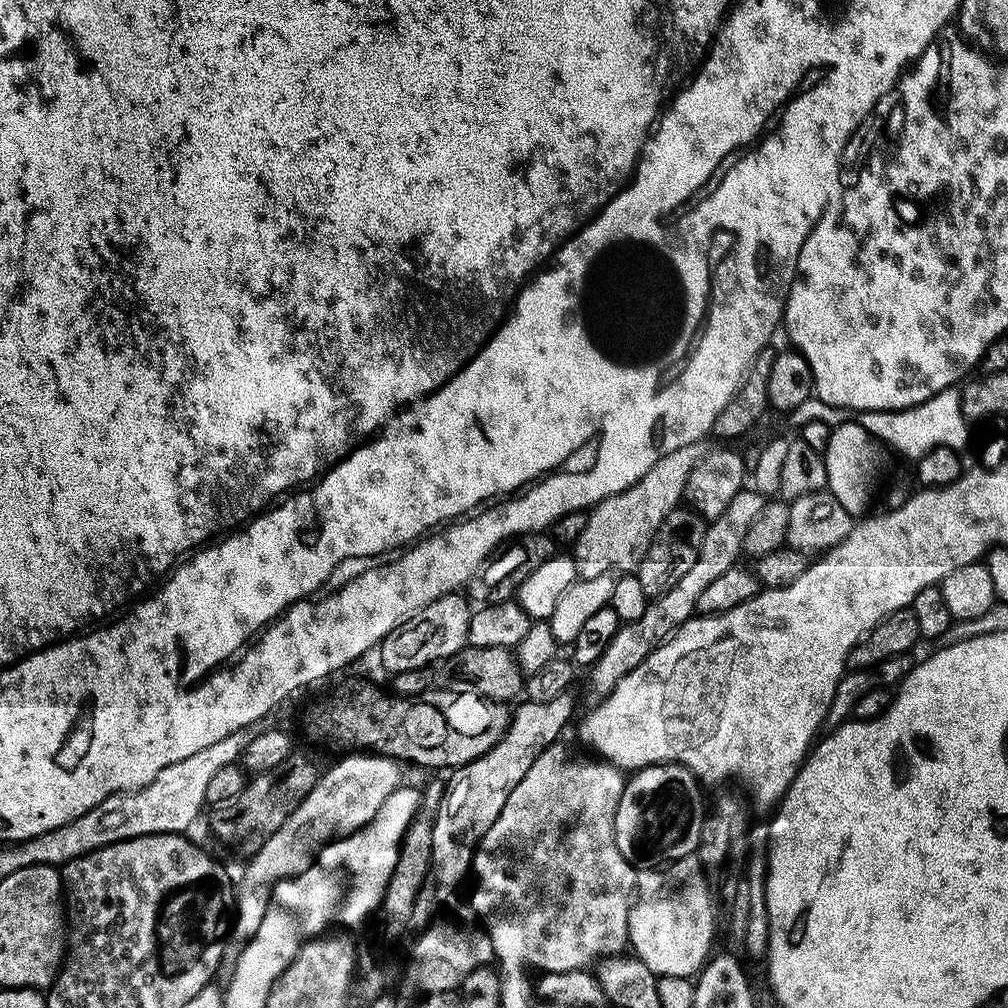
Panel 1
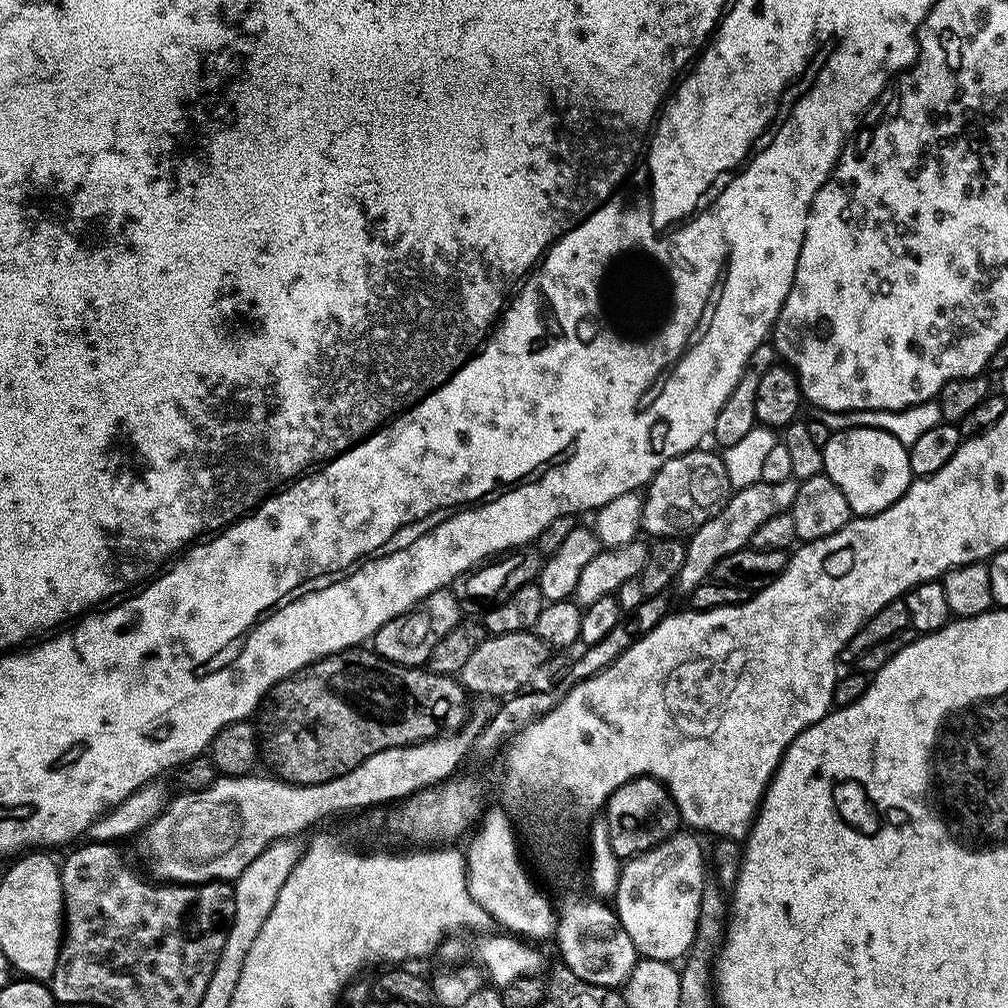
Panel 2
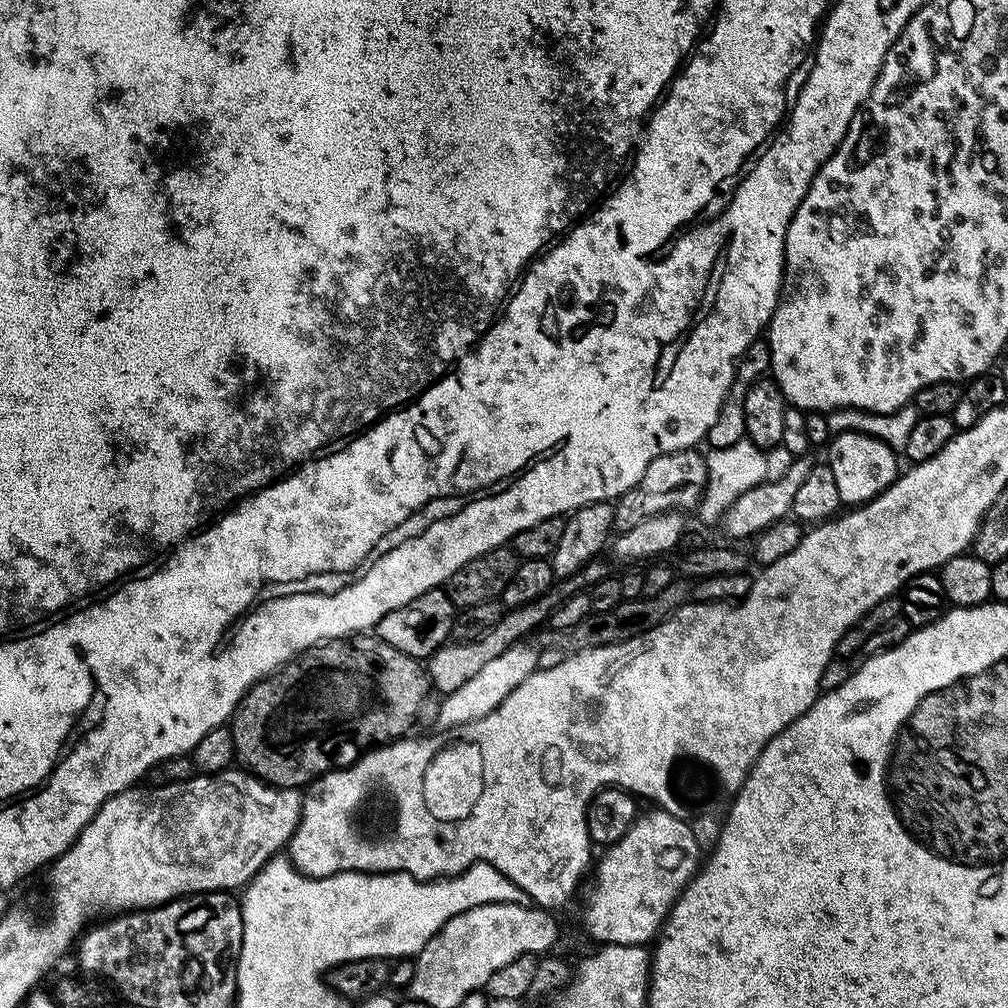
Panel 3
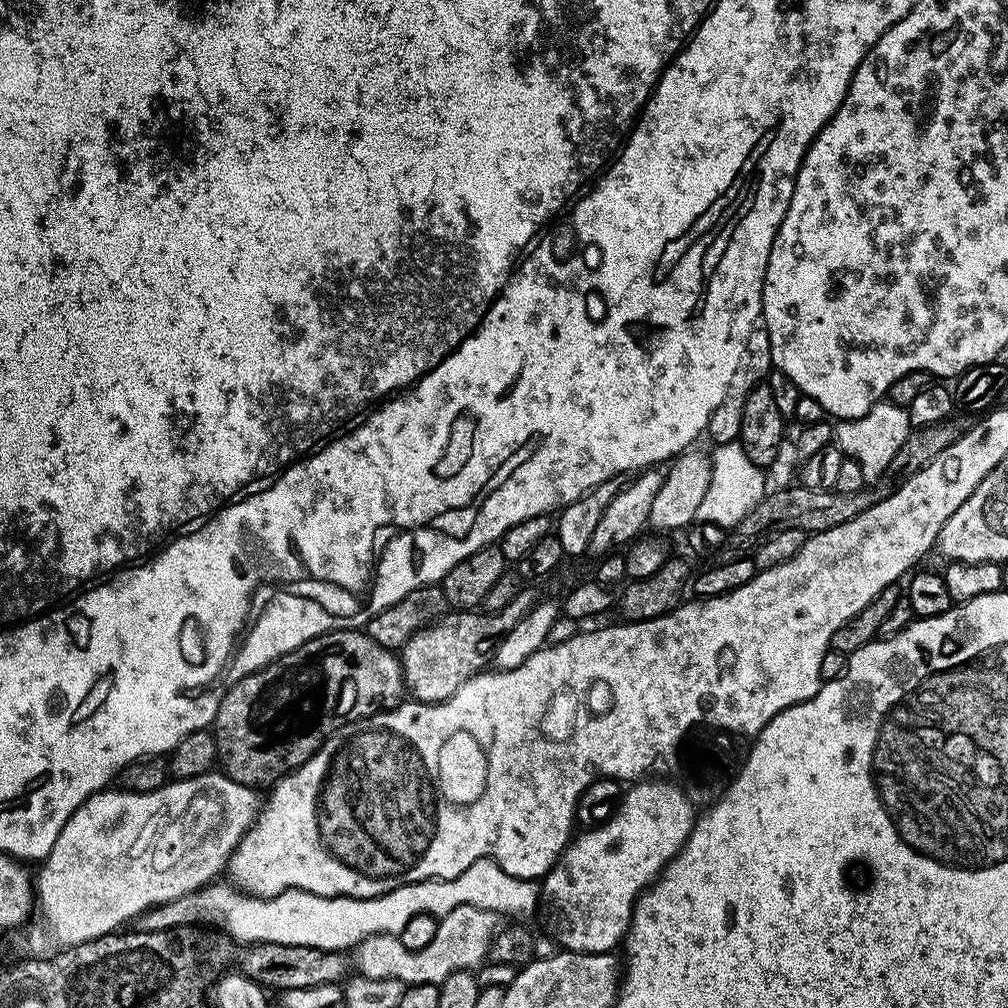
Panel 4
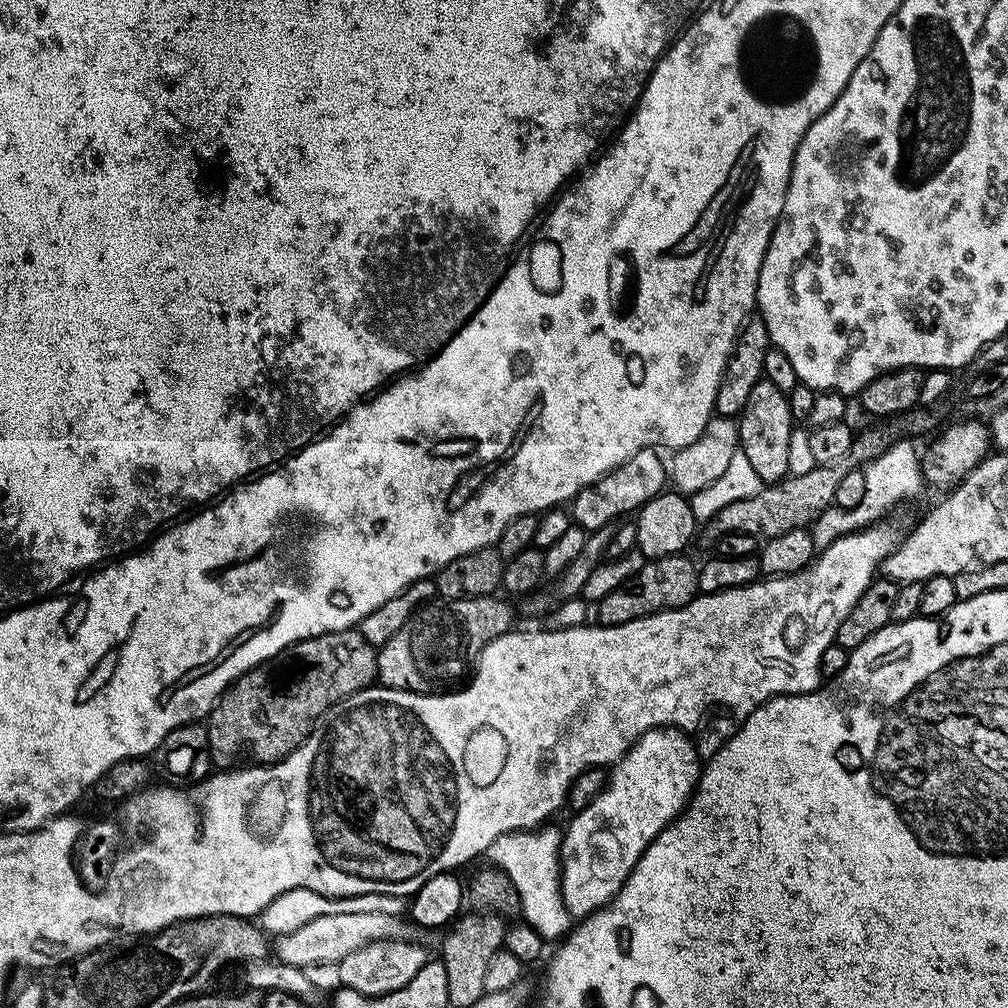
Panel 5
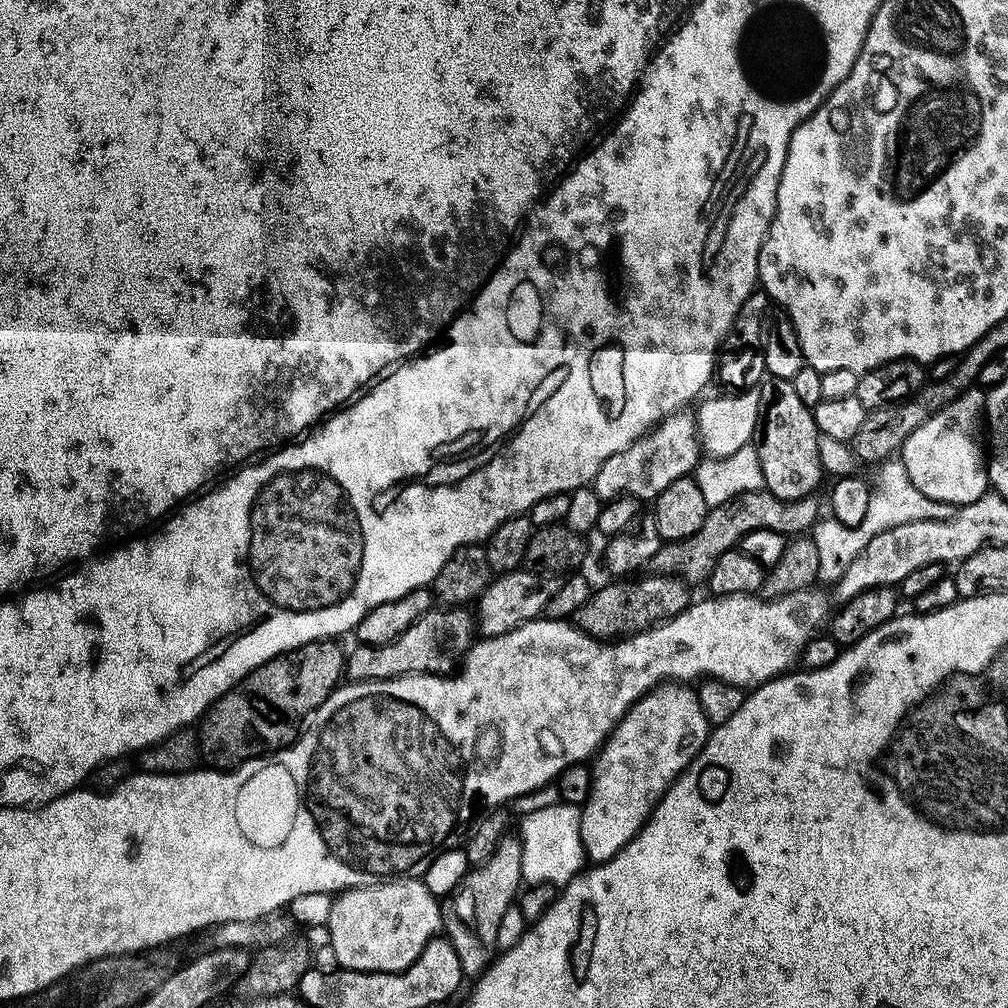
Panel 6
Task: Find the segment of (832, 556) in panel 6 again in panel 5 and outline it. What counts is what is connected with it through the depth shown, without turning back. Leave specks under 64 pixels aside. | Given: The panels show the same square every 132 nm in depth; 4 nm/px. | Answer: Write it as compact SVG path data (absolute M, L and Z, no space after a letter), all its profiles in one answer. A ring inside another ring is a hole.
M896 440L887 445L874 459L863 465L862 471L865 476L865 494L862 500L852 509L837 507L835 510L823 512L810 526L814 546L819 552L830 546L840 537L851 532L859 532L861 528L869 527L883 521L884 516L891 508L899 506L903 500L912 500L920 492L920 487L925 487L926 481L922 471L922 460L916 456L916 448L911 444L913 441Z

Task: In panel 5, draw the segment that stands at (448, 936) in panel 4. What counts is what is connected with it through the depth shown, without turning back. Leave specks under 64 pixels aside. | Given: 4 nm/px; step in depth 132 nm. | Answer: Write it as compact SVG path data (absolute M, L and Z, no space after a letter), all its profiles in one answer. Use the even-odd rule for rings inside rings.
M378 911L320 915L299 927L297 931L279 935L274 942L274 954L280 963L305 970L314 964L338 964L363 945L380 940L405 939L408 932L402 921L400 916Z

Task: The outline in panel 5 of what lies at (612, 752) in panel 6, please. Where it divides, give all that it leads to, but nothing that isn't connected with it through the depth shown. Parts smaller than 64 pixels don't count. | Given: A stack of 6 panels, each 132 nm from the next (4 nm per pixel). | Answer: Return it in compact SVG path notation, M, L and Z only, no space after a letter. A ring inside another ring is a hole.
M674 727L655 728L642 734L642 738L634 742L631 750L611 765L604 791L598 794L598 798L594 798L594 802L590 802L590 806L575 813L568 829L563 829L560 847L560 897L564 899L564 908L569 917L583 918L600 908L606 908L618 894L618 890L622 890L626 878L630 878L638 858L642 858L650 842L654 842L654 838L662 834L664 827L684 811L702 771L693 737L688 736L691 735L687 731Z

